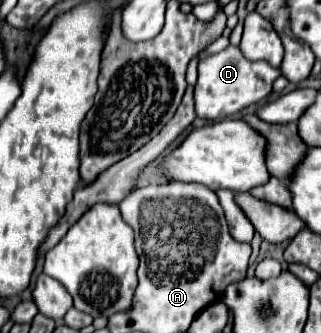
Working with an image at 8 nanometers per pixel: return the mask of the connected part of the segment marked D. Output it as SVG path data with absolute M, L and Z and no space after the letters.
M228 45L224 51L206 57L198 63L196 105L198 117L206 121L220 121L240 113L242 109L260 103L272 91L272 81L280 75L280 69L270 67L266 61L248 61L238 47Z

